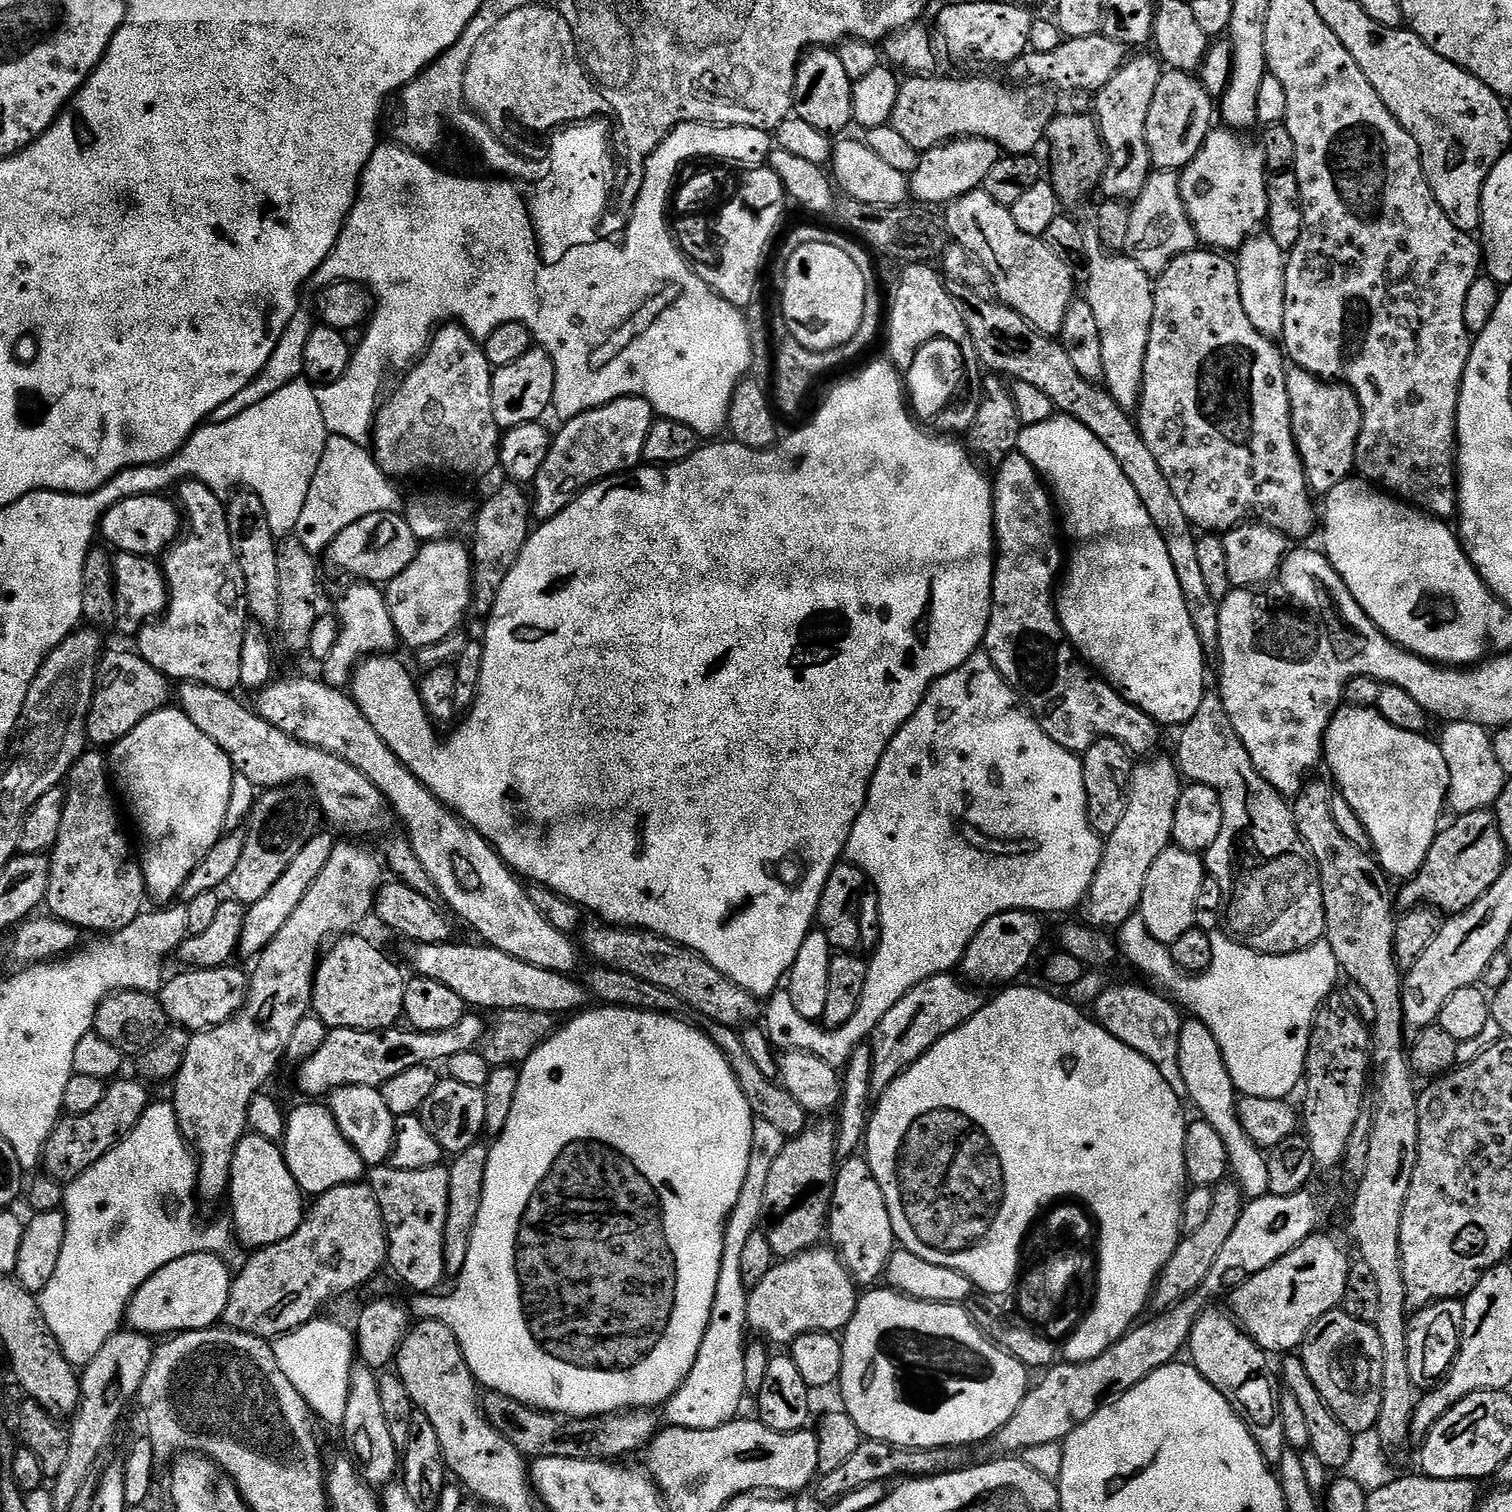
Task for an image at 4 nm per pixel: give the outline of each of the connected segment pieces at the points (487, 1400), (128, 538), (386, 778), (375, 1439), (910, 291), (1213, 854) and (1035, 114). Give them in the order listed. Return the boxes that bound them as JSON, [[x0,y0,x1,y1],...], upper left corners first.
[[482,1390,662,1462],[99,494,182,558],[256,678,581,973],[342,1363,398,1486],[886,264,968,363],[1174,694,1326,956],[891,74,1057,156]]

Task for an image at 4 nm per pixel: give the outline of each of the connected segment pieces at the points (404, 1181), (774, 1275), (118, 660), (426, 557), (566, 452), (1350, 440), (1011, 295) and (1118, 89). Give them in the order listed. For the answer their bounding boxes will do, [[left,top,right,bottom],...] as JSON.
[[370,1166,450,1293],[748,1246,858,1345],[88,651,169,746],[386,538,474,650],[530,396,653,522],[1286,366,1364,498],[946,190,1074,337],[1094,55,1162,201]]

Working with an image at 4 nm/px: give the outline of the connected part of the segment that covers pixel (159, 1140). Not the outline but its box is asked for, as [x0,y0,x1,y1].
[38,1102,234,1370]

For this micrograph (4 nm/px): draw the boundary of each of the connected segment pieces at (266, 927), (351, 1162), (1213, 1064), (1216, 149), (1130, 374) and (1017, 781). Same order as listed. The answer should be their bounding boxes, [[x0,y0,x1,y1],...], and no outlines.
[[238,834,337,958],[282,1102,366,1198],[1178,1018,1270,1198],[1179,126,1269,254],[1084,227,1154,410],[762,650,1104,1069]]

